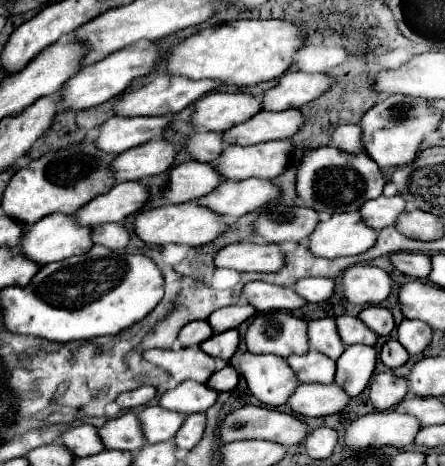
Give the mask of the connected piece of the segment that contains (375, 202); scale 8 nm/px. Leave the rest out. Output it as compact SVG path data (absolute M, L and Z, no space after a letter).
M382 195L378 199L372 199L372 201L364 203L360 213L362 213L364 223L378 231L378 229L396 225L396 219L402 213L406 213L406 203L404 203L404 199L400 199L400 195L394 195L394 197Z

